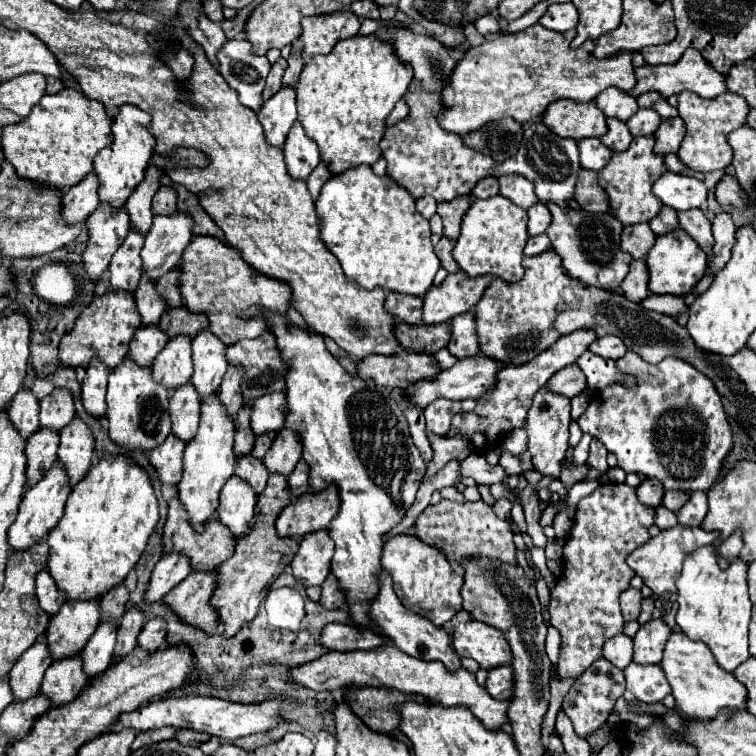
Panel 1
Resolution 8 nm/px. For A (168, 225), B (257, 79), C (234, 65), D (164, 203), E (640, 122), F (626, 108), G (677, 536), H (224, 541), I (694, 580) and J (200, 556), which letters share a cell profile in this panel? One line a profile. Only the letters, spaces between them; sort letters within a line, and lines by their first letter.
A
B C
D
E
F
G
H J
I

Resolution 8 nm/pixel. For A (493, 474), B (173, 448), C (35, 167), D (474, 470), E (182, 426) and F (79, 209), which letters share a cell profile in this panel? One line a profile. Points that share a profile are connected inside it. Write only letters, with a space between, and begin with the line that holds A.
A D
B
C
E
F

